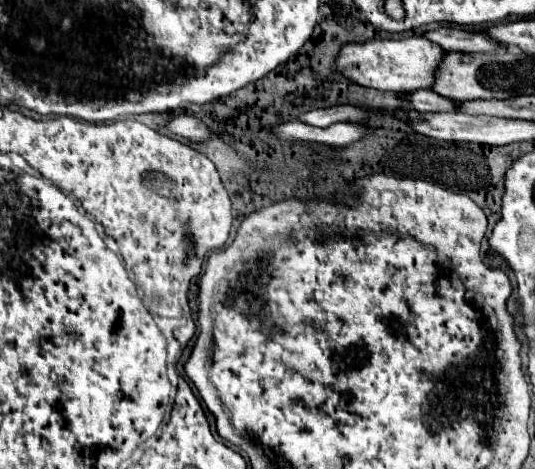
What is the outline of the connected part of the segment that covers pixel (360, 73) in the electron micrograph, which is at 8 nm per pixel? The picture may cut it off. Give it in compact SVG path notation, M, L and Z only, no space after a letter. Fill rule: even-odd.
M409 37L399 41L379 39L367 41L363 45L343 45L337 59L337 71L365 87L411 93L415 89L431 89L431 85L435 83L435 73L445 55L447 51L439 49L439 45L435 45L433 41L427 41L427 37Z

